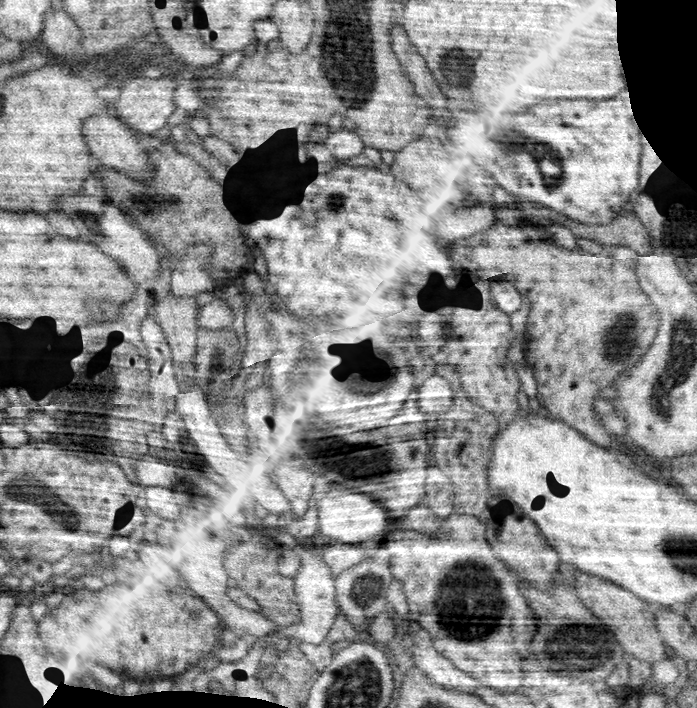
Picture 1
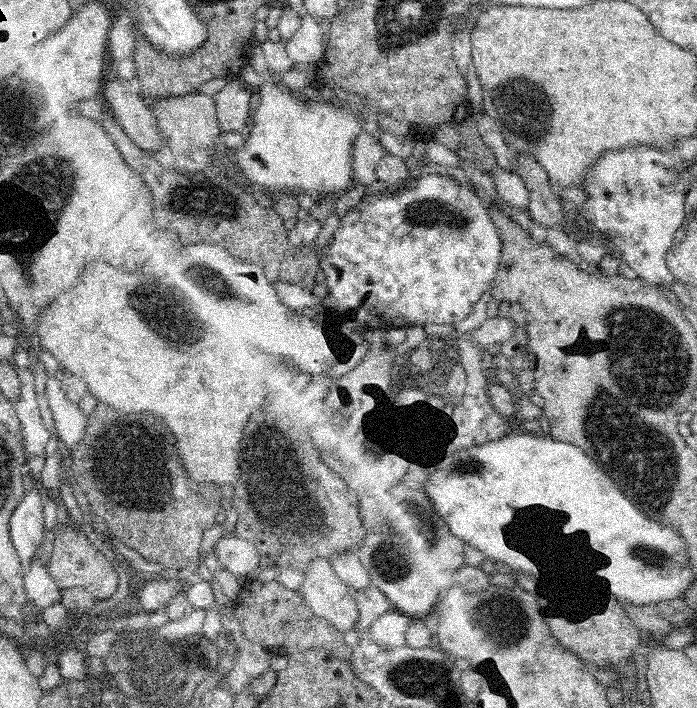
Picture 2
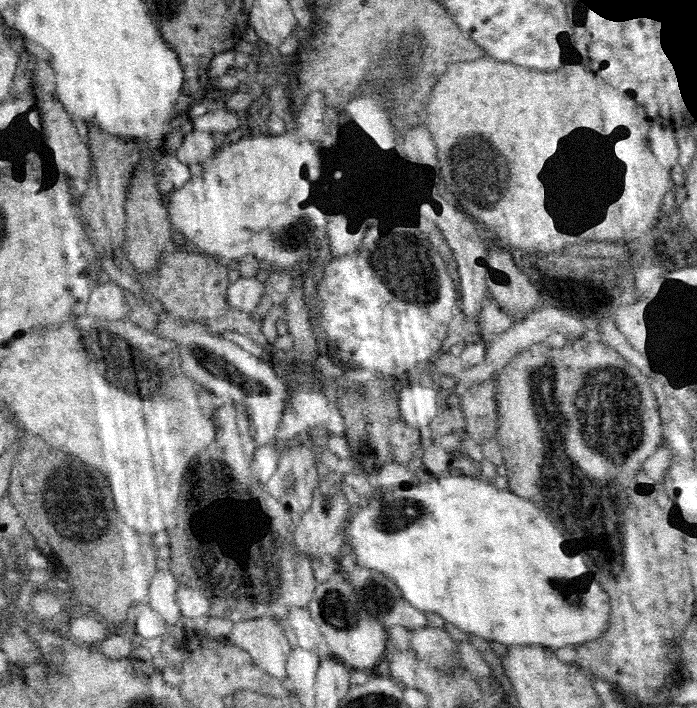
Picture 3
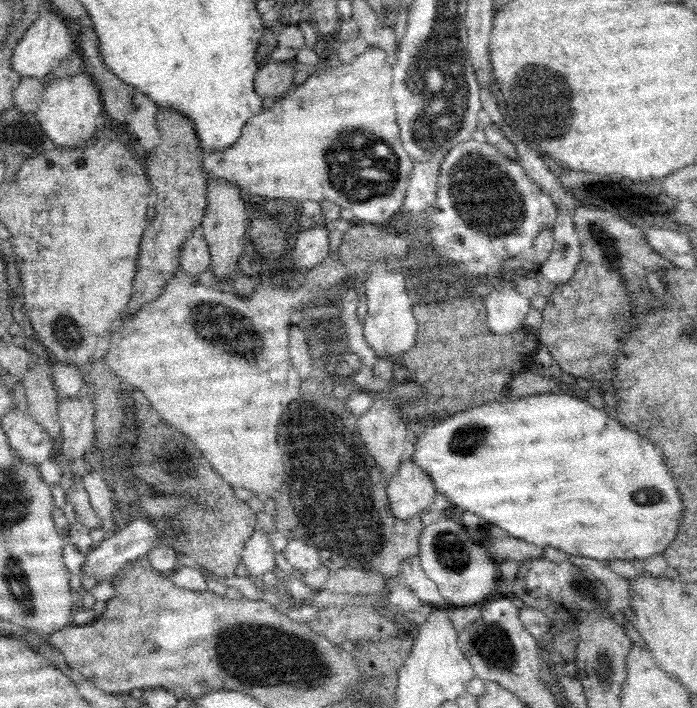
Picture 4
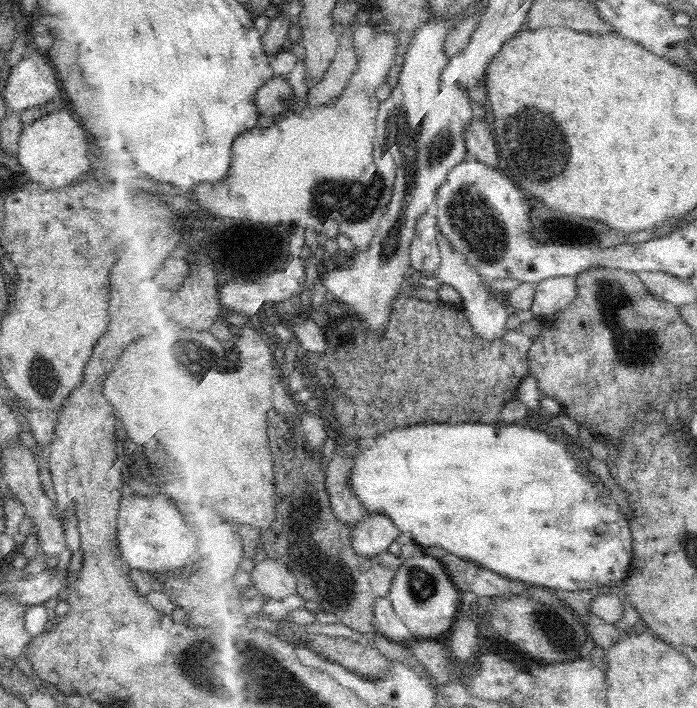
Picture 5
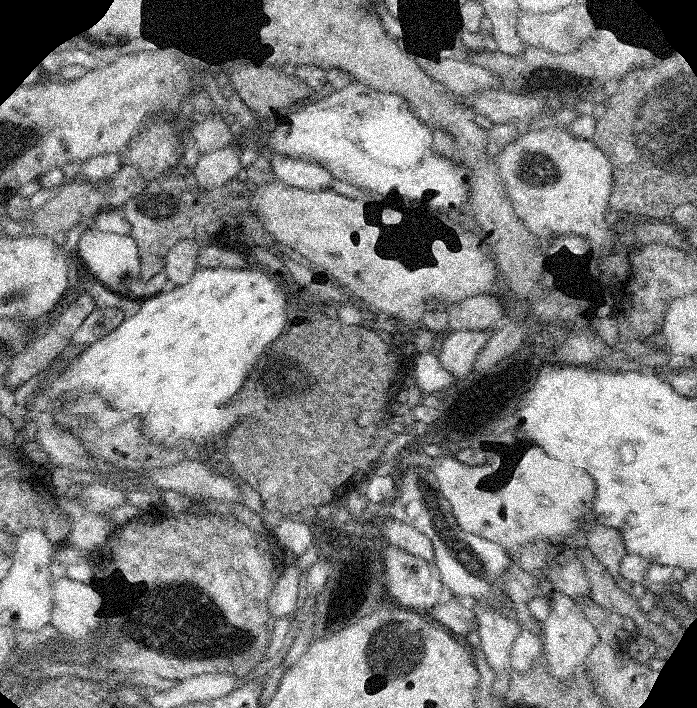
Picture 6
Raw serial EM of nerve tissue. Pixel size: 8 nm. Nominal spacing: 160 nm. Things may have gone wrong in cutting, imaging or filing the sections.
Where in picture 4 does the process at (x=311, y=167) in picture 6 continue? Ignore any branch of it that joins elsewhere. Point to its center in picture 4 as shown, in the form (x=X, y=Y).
(x=259, y=555)

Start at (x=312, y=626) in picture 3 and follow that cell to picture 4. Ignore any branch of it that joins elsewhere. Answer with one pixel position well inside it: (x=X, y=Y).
(x=414, y=577)

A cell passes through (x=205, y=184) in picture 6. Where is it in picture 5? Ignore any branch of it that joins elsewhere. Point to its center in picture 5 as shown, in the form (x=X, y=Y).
(x=275, y=581)

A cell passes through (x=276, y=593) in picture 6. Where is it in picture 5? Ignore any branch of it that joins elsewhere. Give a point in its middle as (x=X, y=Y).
(x=556, y=294)

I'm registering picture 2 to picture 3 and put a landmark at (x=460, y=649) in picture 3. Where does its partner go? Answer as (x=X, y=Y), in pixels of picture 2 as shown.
(x=511, y=601)

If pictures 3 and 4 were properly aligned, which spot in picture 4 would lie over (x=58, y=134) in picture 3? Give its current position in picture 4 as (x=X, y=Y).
(x=120, y=85)

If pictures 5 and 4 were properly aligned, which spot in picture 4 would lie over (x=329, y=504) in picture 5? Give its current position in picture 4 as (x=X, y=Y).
(x=363, y=491)

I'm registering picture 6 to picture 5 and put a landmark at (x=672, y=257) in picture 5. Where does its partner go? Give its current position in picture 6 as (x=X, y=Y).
(x=250, y=707)

